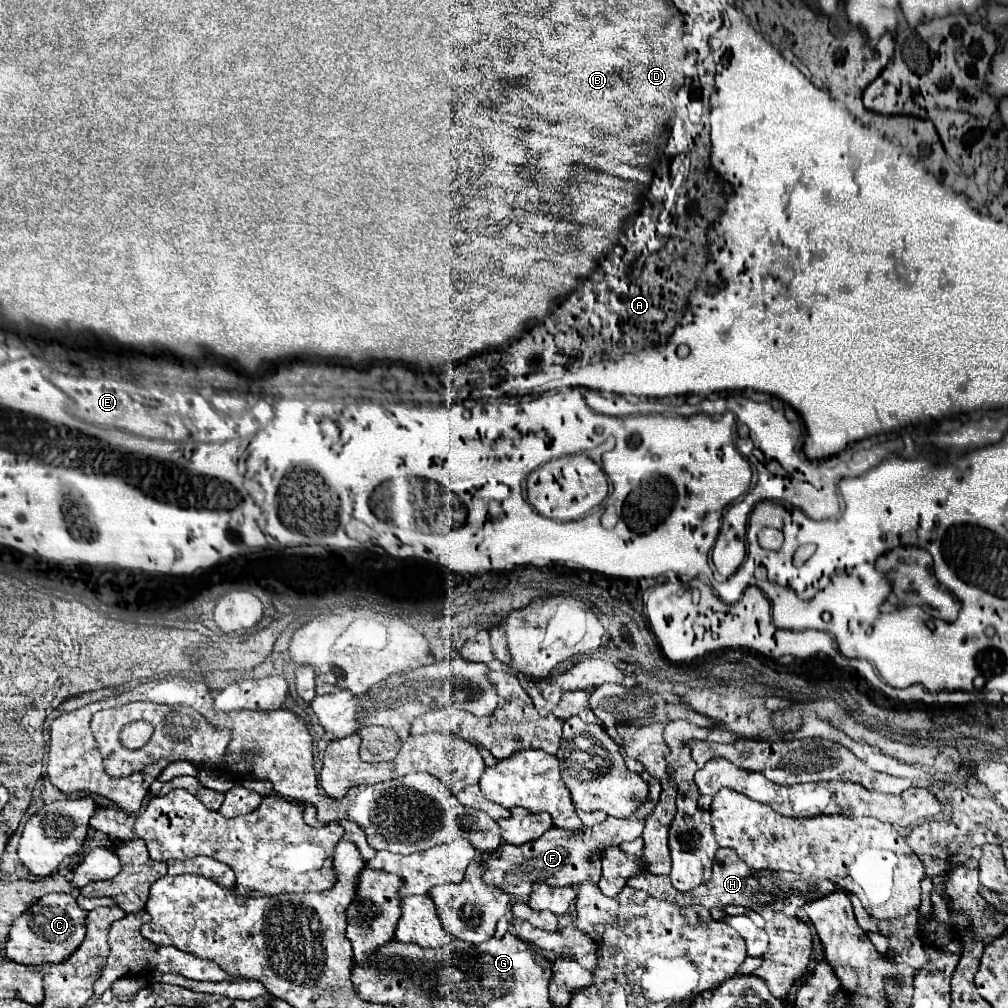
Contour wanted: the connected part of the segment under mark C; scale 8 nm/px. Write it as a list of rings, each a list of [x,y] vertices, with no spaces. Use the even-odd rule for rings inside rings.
[[[66,893],[44,895],[14,921],[10,929],[10,939],[6,943],[6,957],[22,965],[62,963],[80,947],[86,935],[86,925],[84,925],[86,915],[88,911],[80,909],[76,897],[72,895]]]

